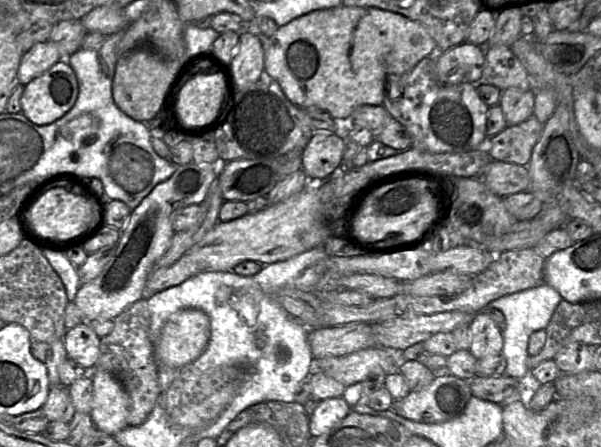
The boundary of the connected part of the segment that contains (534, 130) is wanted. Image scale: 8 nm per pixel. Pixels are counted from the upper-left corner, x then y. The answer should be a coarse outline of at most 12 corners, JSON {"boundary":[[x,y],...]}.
{"boundary":[[532,116],[488,138],[492,160],[527,166],[544,124]]}

